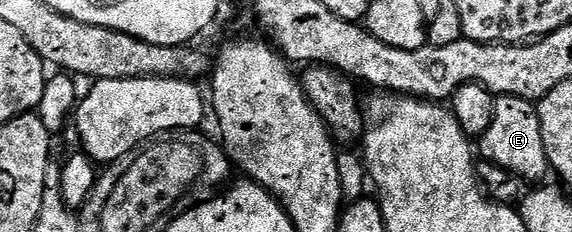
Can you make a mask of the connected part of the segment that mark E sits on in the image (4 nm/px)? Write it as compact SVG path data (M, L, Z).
M496 96L494 119L490 121L490 127L478 137L478 152L483 159L494 166L502 166L502 170L514 174L521 182L543 181L543 176L549 175L550 169L546 146L542 142L542 122L537 105L517 96Z

